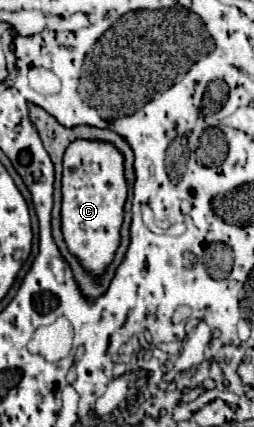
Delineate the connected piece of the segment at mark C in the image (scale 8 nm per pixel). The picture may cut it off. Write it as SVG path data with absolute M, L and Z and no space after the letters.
M76 139L68 145L62 161L62 235L68 251L90 277L102 279L116 255L126 197L124 155L112 143Z

